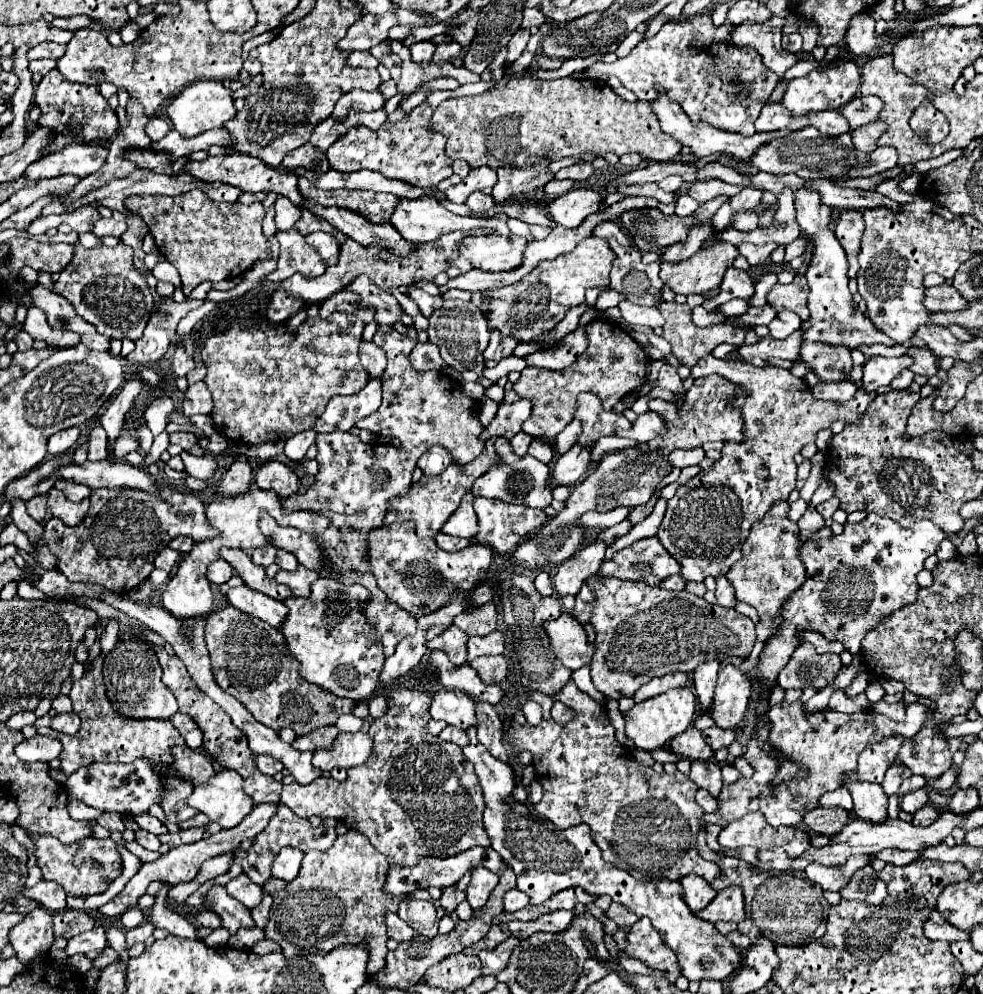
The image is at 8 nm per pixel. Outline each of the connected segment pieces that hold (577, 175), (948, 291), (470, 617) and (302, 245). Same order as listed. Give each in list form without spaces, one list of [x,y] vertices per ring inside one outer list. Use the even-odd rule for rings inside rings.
[[[589,162],[583,164],[575,164],[560,169],[554,176],[555,179],[570,179],[573,181],[586,181],[594,173],[594,168]]]
[[[941,284],[925,290],[923,306],[929,312],[951,312],[963,310],[963,306],[967,306],[967,300],[959,298],[959,292],[951,284]]]
[[[487,602],[485,606],[475,608],[473,612],[459,614],[453,624],[469,636],[487,636],[497,628],[497,618],[497,602]]]
[[[291,228],[287,232],[277,232],[281,254],[277,260],[277,268],[269,276],[293,276],[293,274],[305,274],[309,278],[321,276],[327,266],[325,260],[305,242],[305,236]]]

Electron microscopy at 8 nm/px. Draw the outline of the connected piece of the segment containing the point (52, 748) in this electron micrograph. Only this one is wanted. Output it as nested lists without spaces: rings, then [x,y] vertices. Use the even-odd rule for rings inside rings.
[[[33,736],[15,746],[15,754],[23,762],[49,762],[59,756],[61,742],[49,736]]]

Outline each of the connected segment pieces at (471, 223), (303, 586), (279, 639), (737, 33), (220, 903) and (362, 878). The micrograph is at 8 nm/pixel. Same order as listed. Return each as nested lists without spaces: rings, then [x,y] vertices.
[[[401,198],[399,204],[395,206],[391,218],[389,218],[389,224],[393,224],[393,228],[409,242],[431,242],[431,240],[437,240],[441,234],[447,234],[448,232],[454,232],[456,230],[470,230],[477,227],[488,227],[495,229],[495,234],[501,234],[501,236],[509,236],[509,228],[507,228],[507,216],[505,214],[497,214],[492,218],[474,218],[472,216],[458,216],[449,212],[445,206],[441,206],[437,200],[433,198],[417,198],[417,200],[405,200]]]
[[[299,566],[295,572],[283,572],[279,570],[275,580],[279,584],[285,584],[291,588],[293,596],[299,596],[299,598],[307,598],[311,594],[309,586],[319,578],[319,574],[315,570],[307,570],[305,566]]]
[[[233,606],[209,614],[205,642],[217,684],[235,696],[255,720],[273,730],[291,728],[297,736],[303,736],[315,728],[335,724],[355,704],[351,698],[333,698],[333,694],[303,680],[299,676],[299,662],[289,652],[283,634],[255,616],[241,614]]]
[[[775,16],[771,22],[767,22],[767,26],[737,26],[731,30],[731,38],[737,44],[753,46],[761,54],[763,64],[773,70],[781,82],[785,72],[799,61],[795,54],[781,48],[781,30],[787,24],[787,18]]]
[[[213,886],[205,894],[205,904],[221,918],[221,926],[227,928],[229,934],[235,934],[239,928],[255,926],[255,922],[251,922],[251,912],[241,902],[235,902],[235,898],[227,894],[225,886]]]
[[[353,828],[337,836],[329,850],[307,852],[297,878],[273,894],[269,922],[263,928],[265,938],[277,942],[289,958],[299,954],[329,954],[345,944],[365,944],[369,952],[367,976],[375,978],[385,968],[387,952],[383,914],[397,912],[399,902],[405,898],[383,894],[381,888],[387,868],[387,858]]]

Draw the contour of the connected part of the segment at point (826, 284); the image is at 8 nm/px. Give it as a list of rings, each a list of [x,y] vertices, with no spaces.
[[[799,188],[795,192],[795,218],[801,230],[807,234],[807,240],[813,244],[815,254],[811,260],[811,266],[805,272],[805,278],[809,282],[809,298],[807,306],[809,312],[819,312],[819,318],[811,316],[807,322],[803,322],[803,338],[811,342],[825,342],[825,344],[843,344],[847,348],[857,348],[861,344],[885,344],[885,346],[895,346],[895,342],[877,330],[873,322],[869,320],[867,314],[857,312],[853,308],[851,292],[847,288],[849,278],[847,278],[847,258],[843,254],[841,244],[837,242],[835,234],[829,230],[829,220],[831,220],[831,206],[825,206],[821,202],[819,192],[813,188]]]

